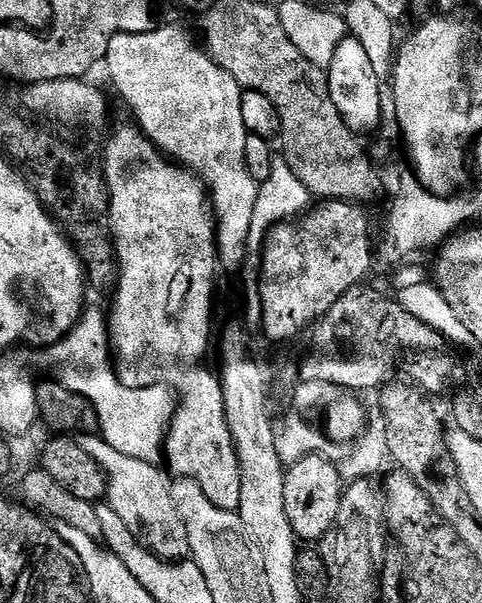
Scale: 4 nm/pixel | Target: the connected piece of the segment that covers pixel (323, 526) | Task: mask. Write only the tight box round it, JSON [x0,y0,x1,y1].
[283,454,345,541]

